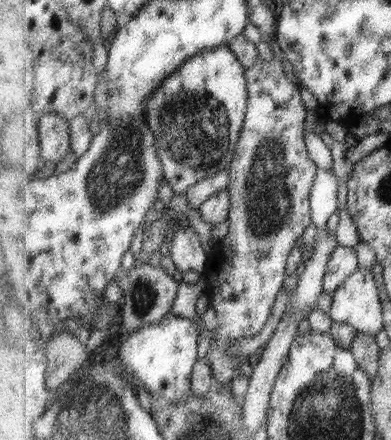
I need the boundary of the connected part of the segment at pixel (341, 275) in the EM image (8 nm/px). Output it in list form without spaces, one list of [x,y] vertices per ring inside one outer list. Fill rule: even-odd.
[[[336,246],[333,249],[328,267],[324,276],[324,293],[333,295],[338,291],[345,281],[356,273],[358,265],[358,255],[353,247]]]

